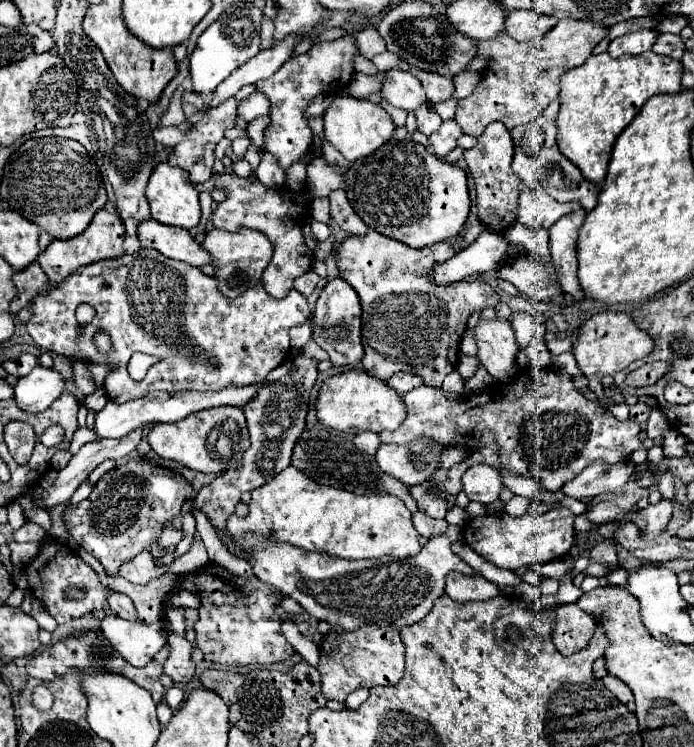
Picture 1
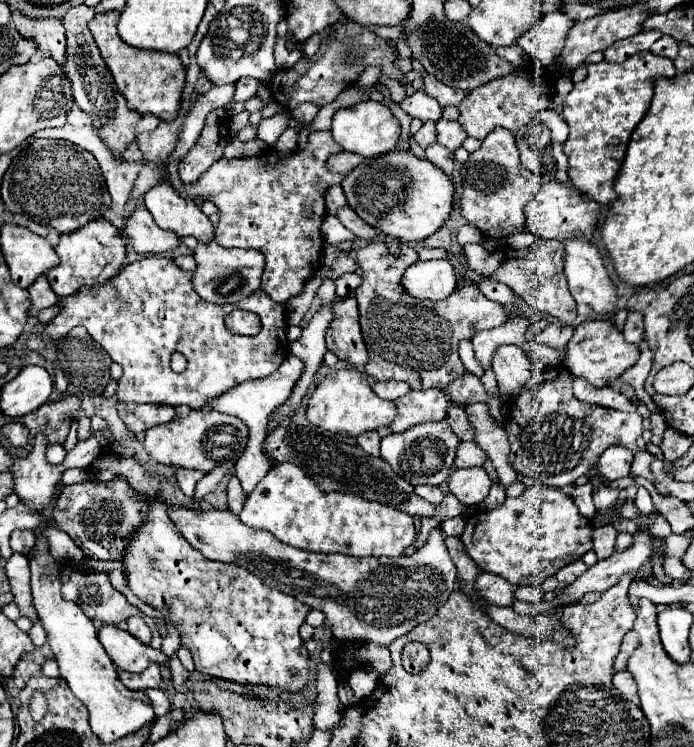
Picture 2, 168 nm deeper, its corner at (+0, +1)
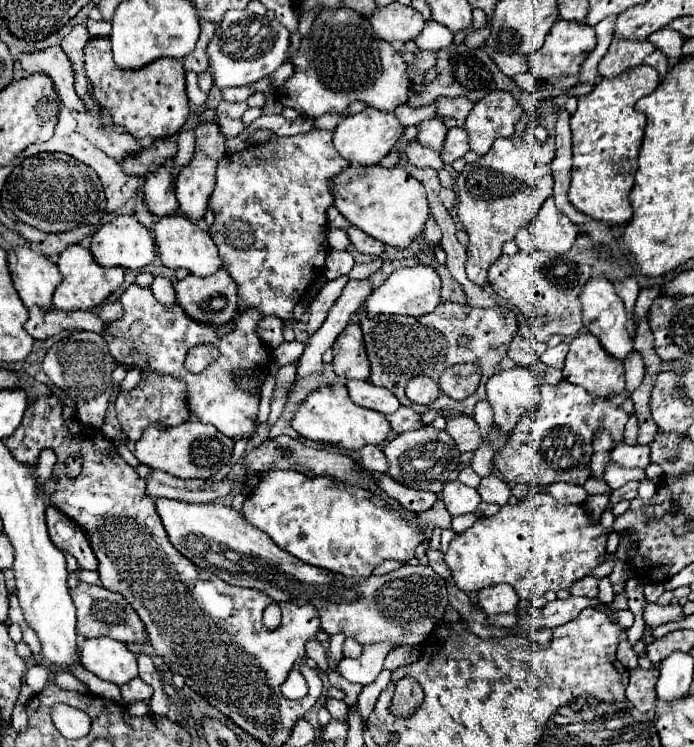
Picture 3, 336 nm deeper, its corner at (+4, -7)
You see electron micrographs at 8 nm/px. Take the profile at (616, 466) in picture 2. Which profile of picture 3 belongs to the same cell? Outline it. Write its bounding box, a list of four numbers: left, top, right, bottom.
[610,442,650,468]

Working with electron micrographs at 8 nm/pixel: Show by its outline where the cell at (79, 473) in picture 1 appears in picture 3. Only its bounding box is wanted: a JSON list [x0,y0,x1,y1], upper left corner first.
[116,372,192,441]

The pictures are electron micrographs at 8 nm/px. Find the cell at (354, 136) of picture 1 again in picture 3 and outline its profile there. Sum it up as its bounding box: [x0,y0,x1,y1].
[334,108,404,166]

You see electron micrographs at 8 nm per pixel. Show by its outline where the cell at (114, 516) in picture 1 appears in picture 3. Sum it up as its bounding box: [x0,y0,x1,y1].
[46,506,96,570]

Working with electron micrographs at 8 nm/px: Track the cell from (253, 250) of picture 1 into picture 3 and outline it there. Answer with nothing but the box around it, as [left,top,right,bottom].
[174,268,238,326]

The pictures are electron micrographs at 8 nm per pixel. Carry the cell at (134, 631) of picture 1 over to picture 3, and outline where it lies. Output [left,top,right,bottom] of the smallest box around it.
[78,638,138,684]

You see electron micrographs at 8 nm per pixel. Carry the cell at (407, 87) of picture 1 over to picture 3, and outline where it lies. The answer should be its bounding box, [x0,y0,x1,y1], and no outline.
[416,118,448,152]

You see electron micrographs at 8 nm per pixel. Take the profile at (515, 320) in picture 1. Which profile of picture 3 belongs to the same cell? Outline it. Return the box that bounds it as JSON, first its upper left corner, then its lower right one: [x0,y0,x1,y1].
[456,136,555,286]

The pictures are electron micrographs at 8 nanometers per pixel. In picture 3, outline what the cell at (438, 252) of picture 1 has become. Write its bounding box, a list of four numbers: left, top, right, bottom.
[424,216,442,244]

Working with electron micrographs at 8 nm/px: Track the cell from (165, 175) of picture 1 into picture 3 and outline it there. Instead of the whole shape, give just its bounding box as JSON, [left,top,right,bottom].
[154,216,222,278]

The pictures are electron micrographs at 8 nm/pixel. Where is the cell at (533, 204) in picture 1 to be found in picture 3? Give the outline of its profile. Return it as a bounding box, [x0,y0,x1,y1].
[514,198,578,254]

